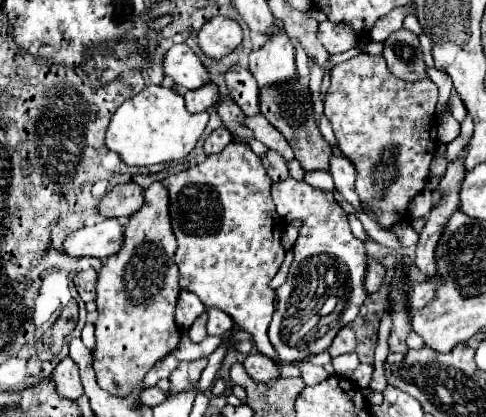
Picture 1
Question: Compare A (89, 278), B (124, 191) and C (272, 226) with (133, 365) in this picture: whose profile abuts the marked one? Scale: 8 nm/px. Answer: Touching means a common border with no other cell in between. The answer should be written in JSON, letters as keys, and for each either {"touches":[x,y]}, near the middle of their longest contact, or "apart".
{"A":{"touches":[95,285]},"B":{"touches":[141,206]},"C":{"touches":[173,234]}}

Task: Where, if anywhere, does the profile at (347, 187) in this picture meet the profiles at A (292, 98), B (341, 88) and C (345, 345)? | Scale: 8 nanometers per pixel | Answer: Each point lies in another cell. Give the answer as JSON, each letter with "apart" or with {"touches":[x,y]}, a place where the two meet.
{"A":{"touches":[329,161]},"B":{"touches":[355,186]},"C":"apart"}

